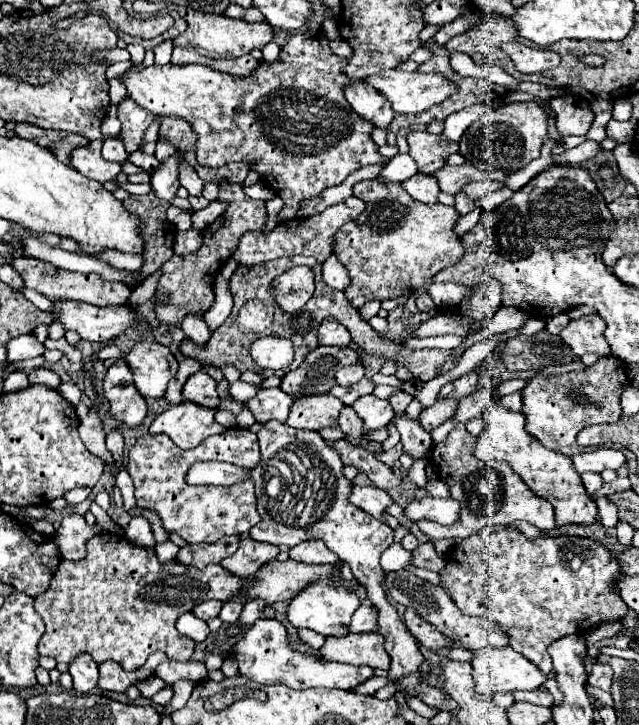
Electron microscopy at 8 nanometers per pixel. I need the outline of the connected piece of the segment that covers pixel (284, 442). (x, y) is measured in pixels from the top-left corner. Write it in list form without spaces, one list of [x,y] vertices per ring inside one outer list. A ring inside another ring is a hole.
[[[269,421],[257,433],[261,445],[261,461],[251,471],[243,467],[235,467],[219,461],[195,463],[189,469],[187,483],[191,485],[233,485],[245,479],[251,479],[257,493],[257,509],[261,515],[261,523],[249,531],[253,541],[271,543],[271,545],[287,545],[295,547],[309,539],[323,539],[325,545],[339,555],[341,561],[349,563],[353,575],[361,585],[367,587],[367,595],[379,611],[379,627],[385,635],[385,651],[391,657],[389,673],[396,673],[398,679],[407,673],[413,673],[423,663],[423,655],[419,651],[417,641],[401,623],[397,609],[387,601],[383,589],[385,571],[379,563],[379,557],[385,549],[393,545],[393,529],[383,521],[373,519],[363,509],[355,507],[349,501],[353,491],[353,481],[343,475],[343,463],[339,453],[329,447],[329,443],[313,431],[293,429],[281,421]],[[279,477],[279,489],[269,489],[267,481]]]

